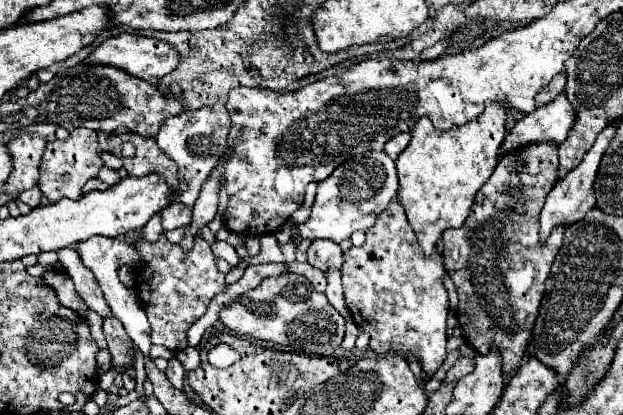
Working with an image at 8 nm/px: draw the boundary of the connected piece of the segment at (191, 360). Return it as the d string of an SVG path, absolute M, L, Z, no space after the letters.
M187 346L185 350L177 352L177 360L183 364L183 368L189 372L189 370L195 370L199 366L199 352L191 346Z

